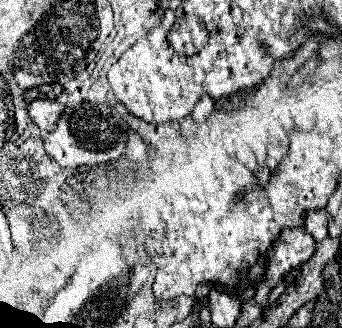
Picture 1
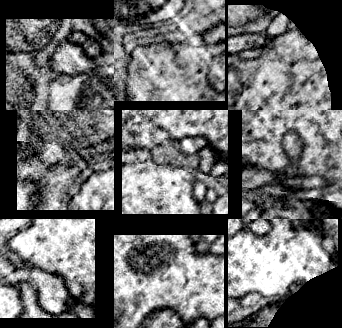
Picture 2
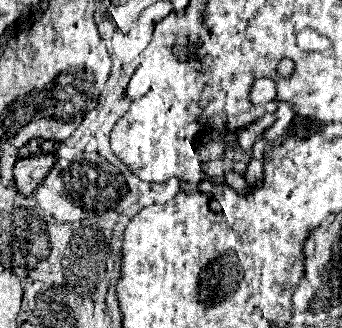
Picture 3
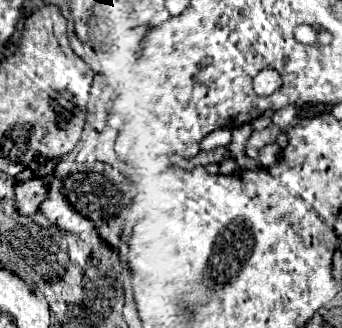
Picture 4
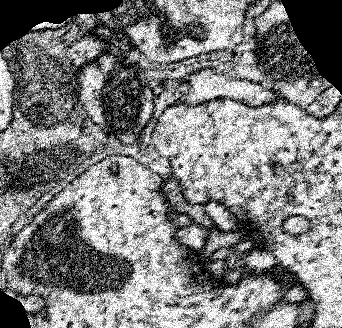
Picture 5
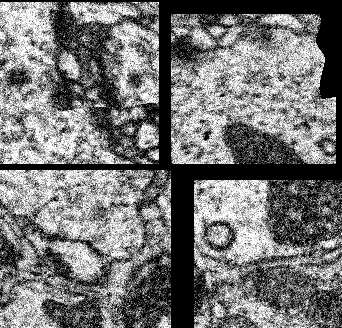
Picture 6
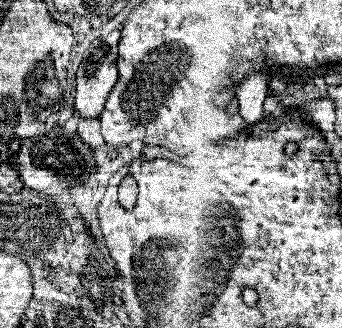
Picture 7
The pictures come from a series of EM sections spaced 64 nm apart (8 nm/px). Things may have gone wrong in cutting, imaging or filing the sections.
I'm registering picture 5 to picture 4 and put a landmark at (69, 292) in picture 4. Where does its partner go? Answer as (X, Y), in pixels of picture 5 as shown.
(30, 138)

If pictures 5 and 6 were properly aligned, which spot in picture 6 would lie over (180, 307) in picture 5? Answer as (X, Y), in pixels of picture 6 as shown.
(140, 77)

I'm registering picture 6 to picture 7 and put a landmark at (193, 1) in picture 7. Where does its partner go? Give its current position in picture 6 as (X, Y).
(8, 153)

